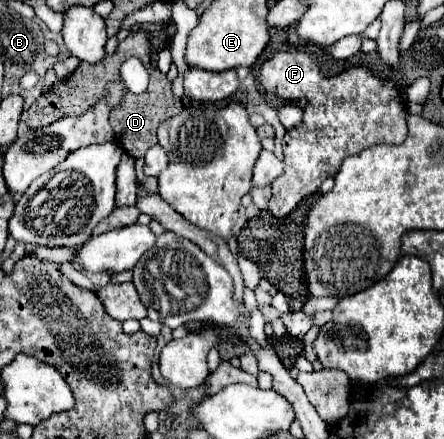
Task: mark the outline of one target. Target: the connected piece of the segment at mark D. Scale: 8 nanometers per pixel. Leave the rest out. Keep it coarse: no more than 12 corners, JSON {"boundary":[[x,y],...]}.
{"boundary":[[150,69],[142,95],[110,113],[116,141],[132,157],[156,145],[162,121],[182,111],[168,77]]}

